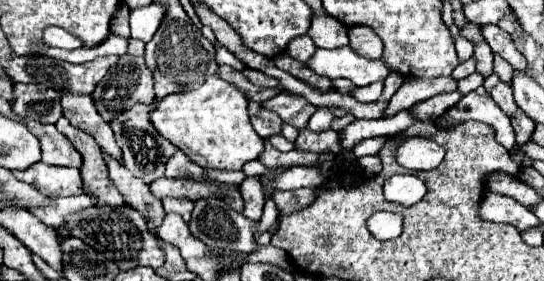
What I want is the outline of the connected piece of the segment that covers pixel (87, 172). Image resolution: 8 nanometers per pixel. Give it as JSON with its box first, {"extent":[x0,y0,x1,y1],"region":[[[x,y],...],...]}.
{"extent":[56,116,124,206],"region":[[[64,116],[56,122],[56,128],[66,134],[74,148],[82,154],[80,174],[84,180],[84,192],[94,196],[100,206],[122,206],[124,198],[118,194],[118,190],[114,190],[112,182],[108,180],[108,168],[102,152],[98,150],[98,144],[90,136],[82,134],[82,130],[70,126]]]}

